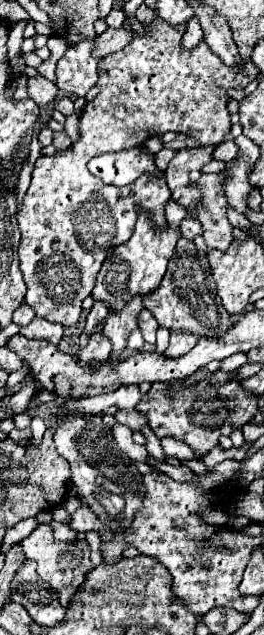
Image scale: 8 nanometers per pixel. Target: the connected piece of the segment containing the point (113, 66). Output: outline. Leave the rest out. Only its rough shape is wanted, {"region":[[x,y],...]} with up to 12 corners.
{"region":[[160,16],[98,62],[80,140],[34,162],[16,214],[26,302],[74,326],[142,206],[102,152],[164,132],[228,138],[246,74]]}

